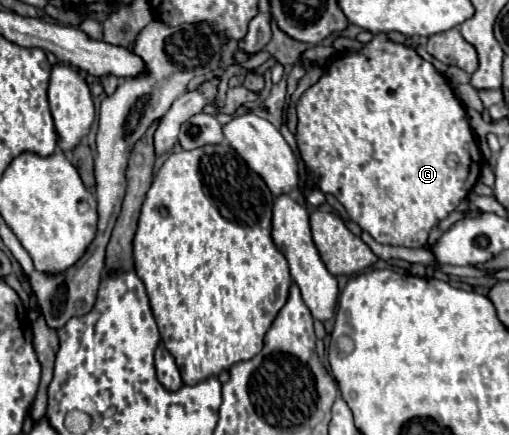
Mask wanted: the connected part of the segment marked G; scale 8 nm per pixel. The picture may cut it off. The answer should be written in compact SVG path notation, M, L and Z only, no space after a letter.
M382 33L374 35L374 39L362 51L358 51L358 53L342 53L342 55L334 57L328 63L326 73L320 77L320 81L316 85L312 85L302 95L302 99L298 101L298 133L296 133L296 141L298 141L300 157L304 159L306 167L318 179L318 187L324 193L332 193L344 205L350 219L354 223L358 223L364 231L368 231L378 243L394 245L394 247L410 247L410 249L426 247L432 227L436 227L442 219L446 219L458 207L458 203L464 197L468 197L468 193L472 191L474 183L480 177L480 167L482 167L482 153L480 153L480 149L478 149L478 145L474 141L474 133L470 129L466 109L458 101L458 97L454 95L448 79L442 77L440 73L436 73L434 65L424 61L412 47L392 43Z

